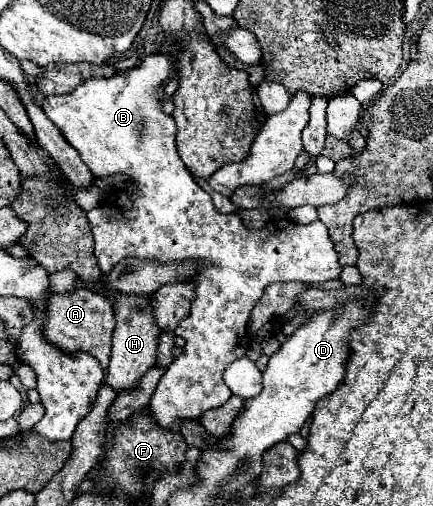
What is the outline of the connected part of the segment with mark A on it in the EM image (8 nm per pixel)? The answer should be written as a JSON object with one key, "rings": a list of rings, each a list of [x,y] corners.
{"rings":[[[75,289],[69,293],[53,293],[47,301],[47,319],[43,327],[43,337],[65,353],[89,353],[103,369],[107,369],[111,357],[111,337],[115,329],[115,317],[111,303],[105,295],[93,293],[89,289]]]}

